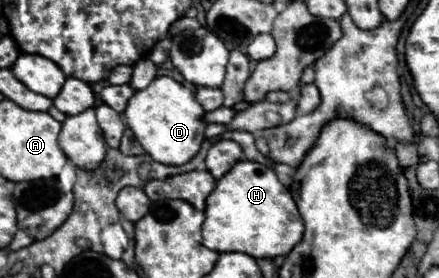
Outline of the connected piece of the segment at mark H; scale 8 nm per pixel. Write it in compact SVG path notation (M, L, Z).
M236 163L206 199L206 219L202 225L202 245L218 251L240 251L254 259L288 255L304 233L304 223L290 191L278 181L274 169L254 163Z

